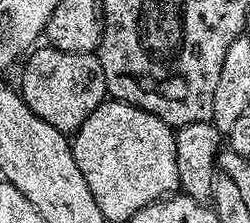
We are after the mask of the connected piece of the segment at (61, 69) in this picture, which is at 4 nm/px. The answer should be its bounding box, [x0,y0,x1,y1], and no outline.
[20,47,107,135]

